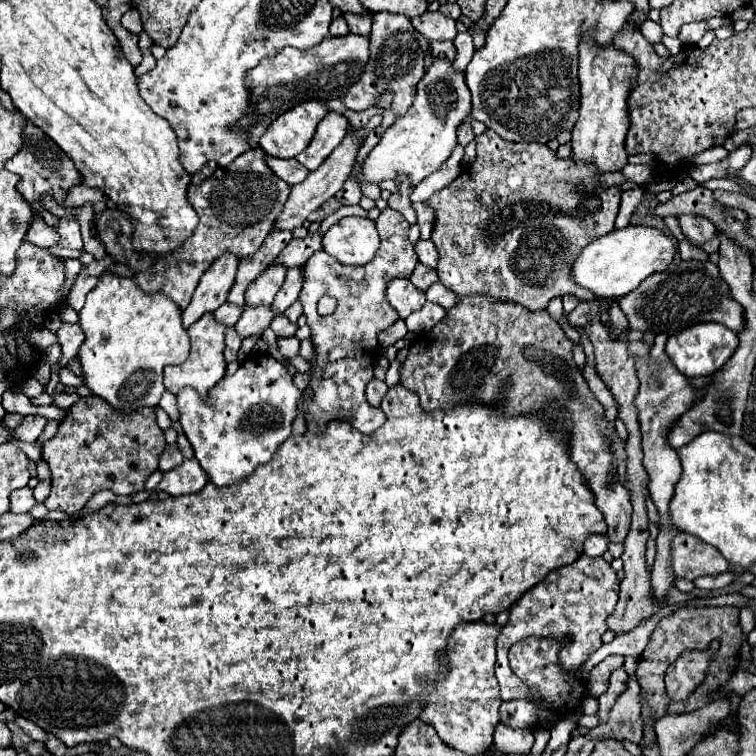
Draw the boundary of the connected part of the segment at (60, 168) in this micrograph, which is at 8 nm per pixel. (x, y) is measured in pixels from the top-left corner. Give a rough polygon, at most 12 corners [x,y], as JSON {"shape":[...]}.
{"shape":[[31,122],[5,162],[27,202],[59,202],[81,182],[75,164]]}

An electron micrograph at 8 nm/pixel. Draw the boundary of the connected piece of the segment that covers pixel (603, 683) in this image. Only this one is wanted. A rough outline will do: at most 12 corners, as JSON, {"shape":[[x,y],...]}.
{"shape":[[609,656],[589,672],[589,696],[599,698],[623,656]]}

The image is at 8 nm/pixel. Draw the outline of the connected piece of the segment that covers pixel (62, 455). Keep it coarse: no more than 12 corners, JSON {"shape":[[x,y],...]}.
{"shape":[[79,398],[43,444],[49,510],[137,494],[165,434],[147,406]]}

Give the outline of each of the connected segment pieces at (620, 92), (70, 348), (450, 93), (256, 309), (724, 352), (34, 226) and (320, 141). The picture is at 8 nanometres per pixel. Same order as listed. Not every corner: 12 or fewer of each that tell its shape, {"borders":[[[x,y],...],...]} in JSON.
{"borders":[[[579,44],[581,108],[571,160],[627,164],[631,56]],[[61,324],[57,340],[62,349],[61,367],[66,367],[83,344],[79,324]],[[433,58],[359,182],[421,182],[471,116],[465,74]],[[267,304],[245,306],[235,328],[241,338],[263,334],[275,318]],[[695,324],[667,340],[681,374],[709,376],[735,352],[723,324]],[[37,214],[33,218],[25,240],[49,248],[59,242],[53,228]],[[329,112],[297,160],[317,170],[345,138],[347,118]]]}

